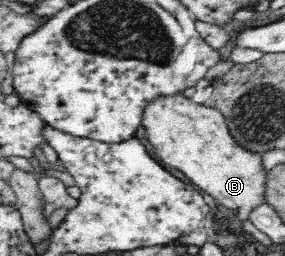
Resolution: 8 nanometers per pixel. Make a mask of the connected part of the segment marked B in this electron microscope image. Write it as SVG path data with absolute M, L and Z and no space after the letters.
M184 95L158 99L145 112L143 120L148 141L164 166L182 171L199 189L214 196L216 204L227 209L231 216L248 220L251 212L266 203L268 170L263 156L236 143L236 138L227 126L225 116L216 108L198 104Z

